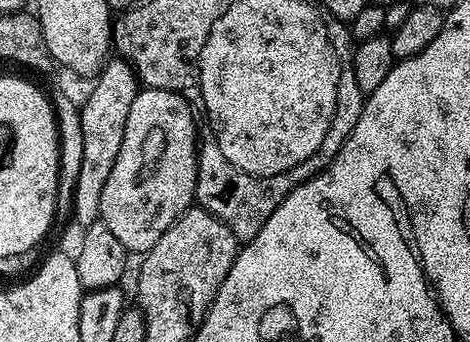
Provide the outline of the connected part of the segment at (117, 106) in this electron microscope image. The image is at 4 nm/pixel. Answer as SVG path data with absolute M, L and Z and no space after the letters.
M125 59L106 61L105 68L97 74L92 85L93 90L86 95L85 102L82 100L79 105L83 127L83 163L79 163L79 179L75 183L73 216L76 224L79 223L78 226L81 227L98 220L103 186L107 184L107 175L111 175L111 167L115 167L119 147L123 147L127 115L131 112L131 103L135 103L135 95L139 92L137 72Z

